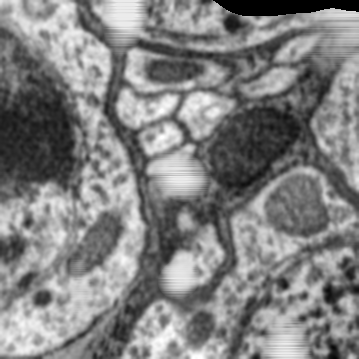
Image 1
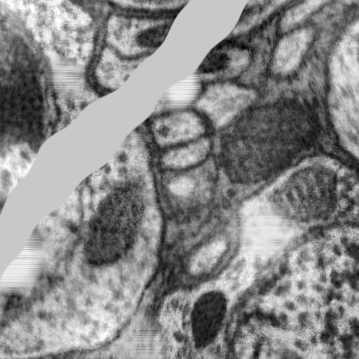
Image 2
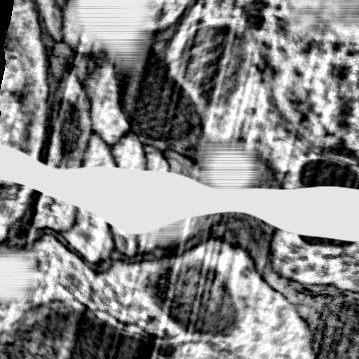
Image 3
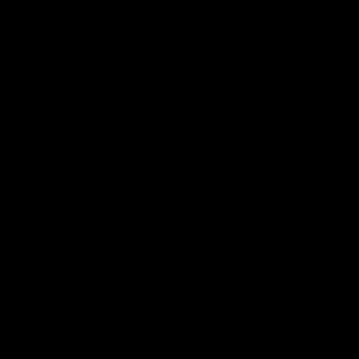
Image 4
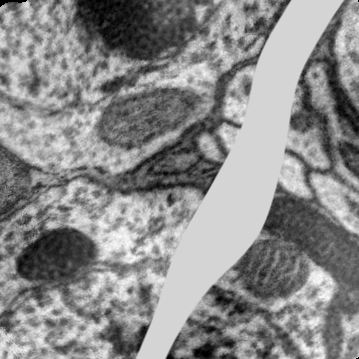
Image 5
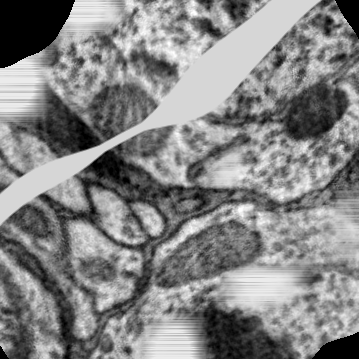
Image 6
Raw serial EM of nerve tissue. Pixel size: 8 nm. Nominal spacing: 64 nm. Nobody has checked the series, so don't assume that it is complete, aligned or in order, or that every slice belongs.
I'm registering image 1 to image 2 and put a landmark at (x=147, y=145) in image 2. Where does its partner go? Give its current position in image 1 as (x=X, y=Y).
(x=140, y=151)

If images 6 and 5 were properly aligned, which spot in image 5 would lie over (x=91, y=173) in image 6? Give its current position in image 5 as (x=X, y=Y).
(x=316, y=216)

